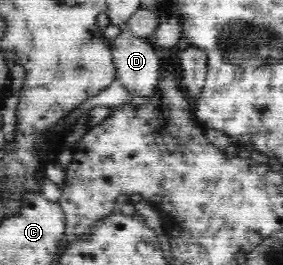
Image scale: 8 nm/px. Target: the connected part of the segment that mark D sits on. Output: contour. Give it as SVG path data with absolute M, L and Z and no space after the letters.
M122 31L112 42L116 77L132 95L151 95L159 83L161 55L151 38L141 39Z

